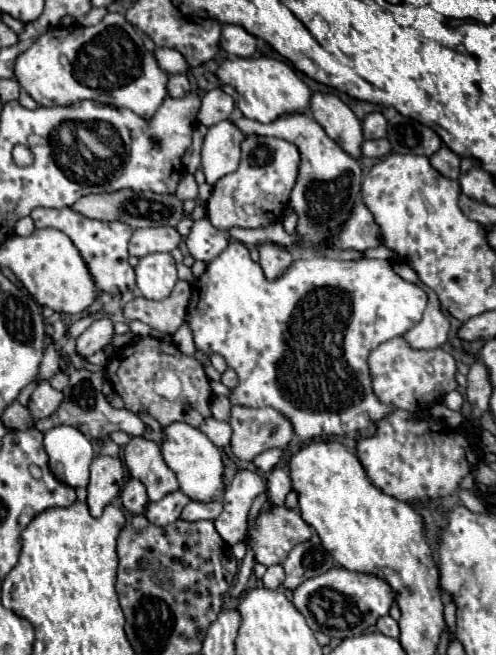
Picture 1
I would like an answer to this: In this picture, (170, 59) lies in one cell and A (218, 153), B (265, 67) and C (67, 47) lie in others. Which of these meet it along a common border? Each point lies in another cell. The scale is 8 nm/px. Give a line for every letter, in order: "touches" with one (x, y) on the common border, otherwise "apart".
A: apart
B: apart
C: touches (159, 64)

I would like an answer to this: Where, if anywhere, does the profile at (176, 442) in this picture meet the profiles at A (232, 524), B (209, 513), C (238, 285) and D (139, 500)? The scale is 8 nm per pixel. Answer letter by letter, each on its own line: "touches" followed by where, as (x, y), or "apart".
A: touches (223, 488)
B: touches (205, 501)
C: apart
D: apart

